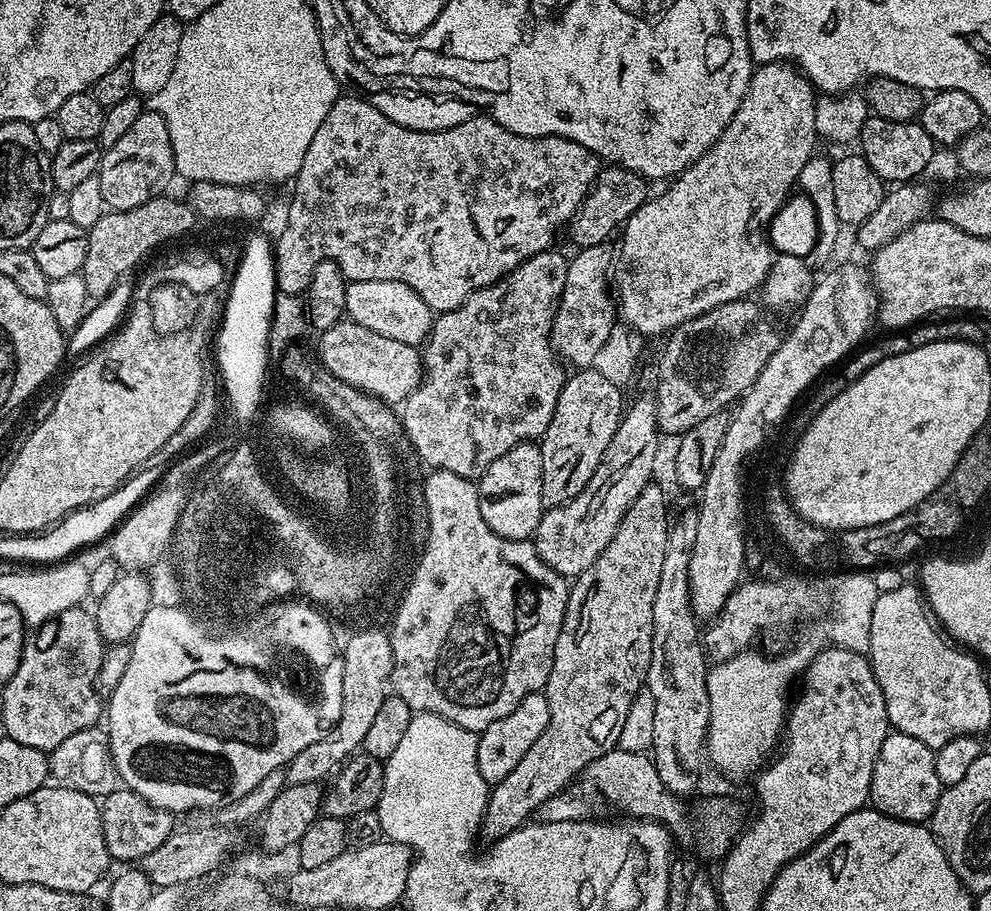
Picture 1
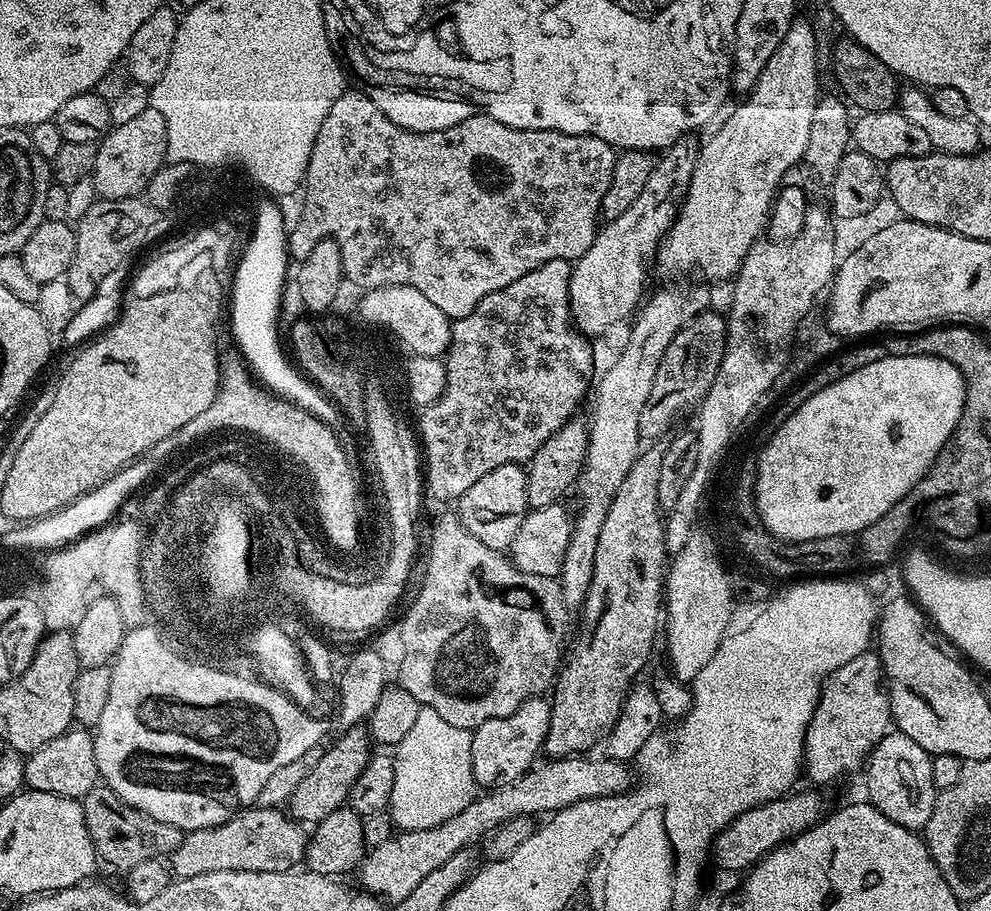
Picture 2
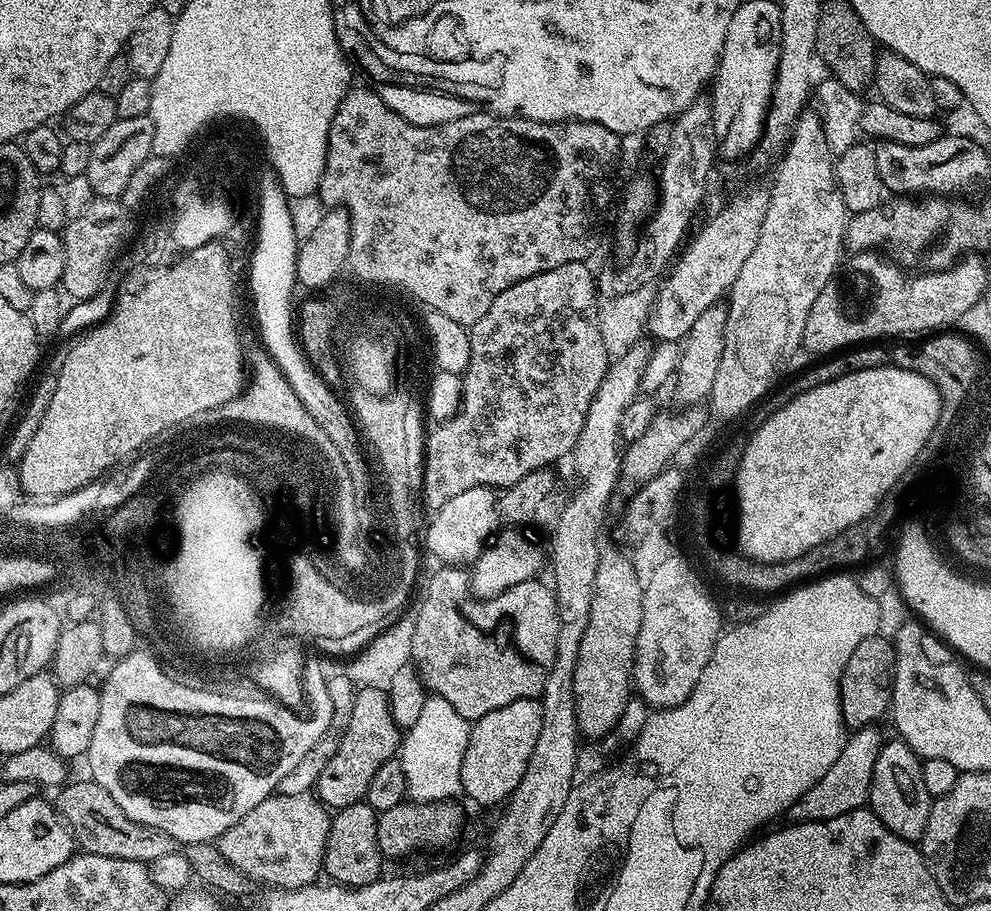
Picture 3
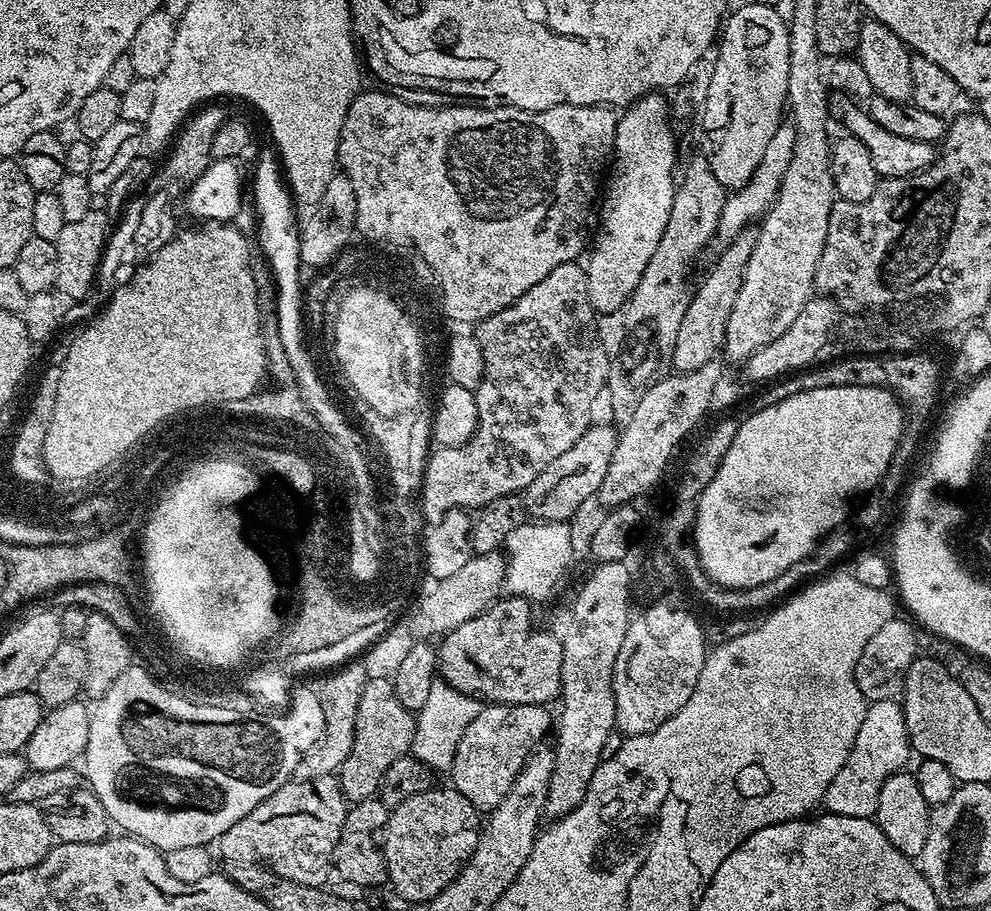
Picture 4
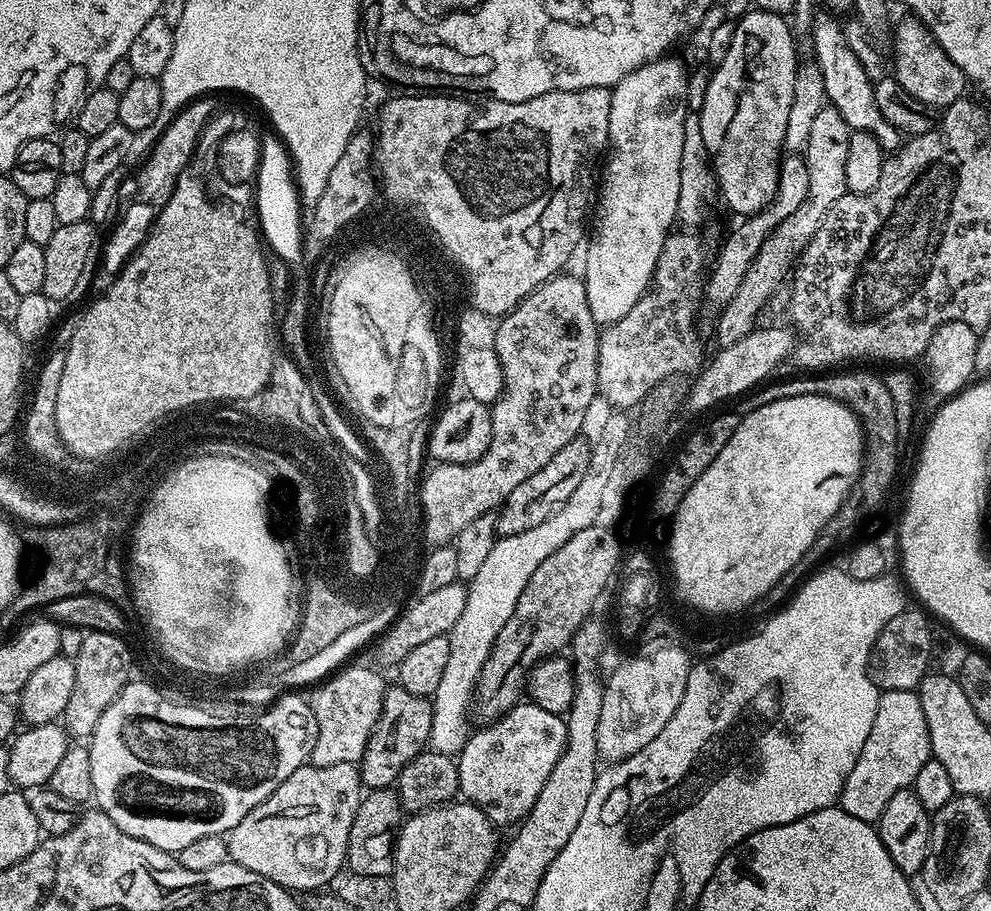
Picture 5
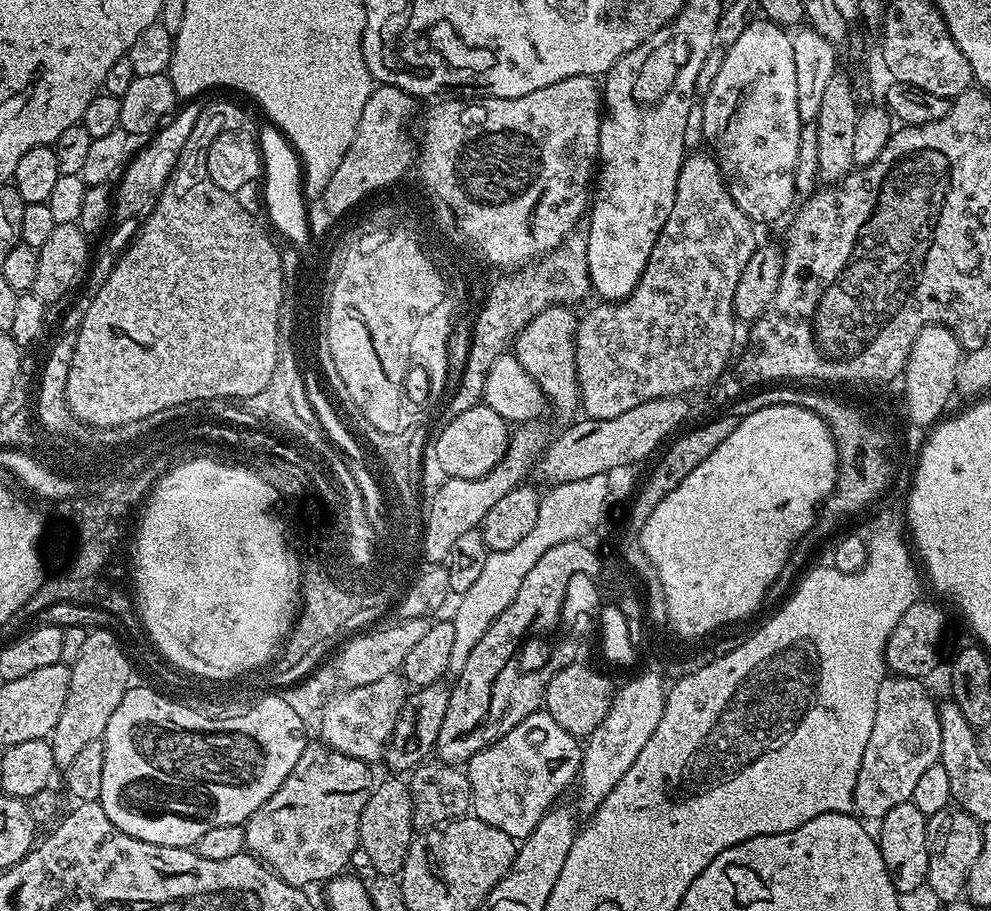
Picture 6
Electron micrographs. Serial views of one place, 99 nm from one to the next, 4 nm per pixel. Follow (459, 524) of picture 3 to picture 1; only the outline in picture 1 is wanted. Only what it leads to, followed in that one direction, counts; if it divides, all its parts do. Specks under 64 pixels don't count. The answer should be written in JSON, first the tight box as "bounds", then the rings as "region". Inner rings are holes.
{"bounds":[478,442,544,540],"region":[[[525,442],[506,450],[502,458],[490,462],[490,466],[478,478],[480,509],[486,526],[503,540],[527,540],[535,537],[538,522],[544,517],[542,502],[542,454],[536,442]]]}

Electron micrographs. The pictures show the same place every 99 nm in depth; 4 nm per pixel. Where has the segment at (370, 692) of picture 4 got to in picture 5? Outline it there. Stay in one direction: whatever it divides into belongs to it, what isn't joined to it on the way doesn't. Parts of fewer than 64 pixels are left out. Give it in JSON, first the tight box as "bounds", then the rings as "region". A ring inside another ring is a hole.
{"bounds":[358,684,433,789],"region":[[[399,684],[389,685],[384,691],[380,718],[367,739],[366,750],[358,767],[361,783],[367,789],[395,785],[406,763],[427,749],[433,730],[433,710],[427,697],[410,694]]]}

